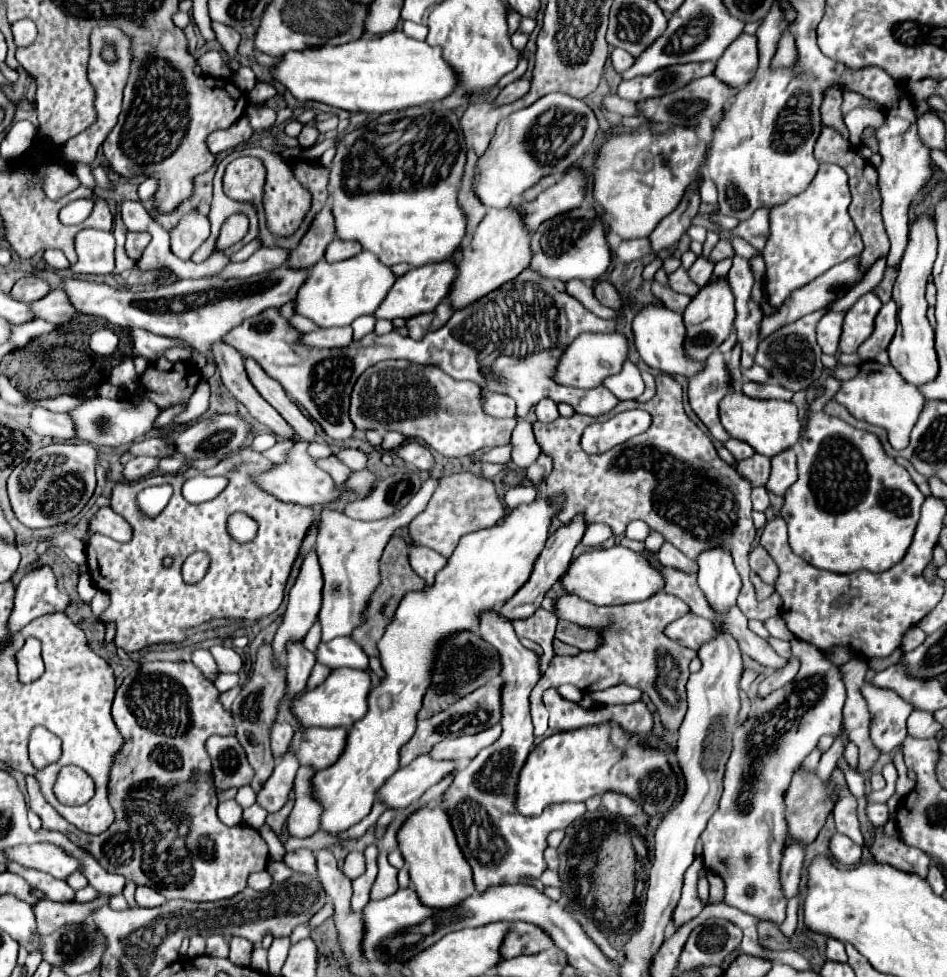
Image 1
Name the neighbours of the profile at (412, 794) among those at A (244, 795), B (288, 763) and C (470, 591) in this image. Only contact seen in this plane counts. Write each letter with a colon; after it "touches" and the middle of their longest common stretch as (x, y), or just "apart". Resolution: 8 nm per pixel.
A: apart
B: apart
C: touches (383, 783)

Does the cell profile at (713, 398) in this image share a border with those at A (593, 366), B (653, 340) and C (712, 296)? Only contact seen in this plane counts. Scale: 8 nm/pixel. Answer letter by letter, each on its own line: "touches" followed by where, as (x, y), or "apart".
A: apart
B: touches (698, 371)
C: touches (709, 354)

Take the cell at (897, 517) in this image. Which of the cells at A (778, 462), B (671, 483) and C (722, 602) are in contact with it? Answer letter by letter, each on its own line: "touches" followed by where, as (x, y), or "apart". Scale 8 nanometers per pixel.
A: touches (796, 474)
B: apart
C: apart

